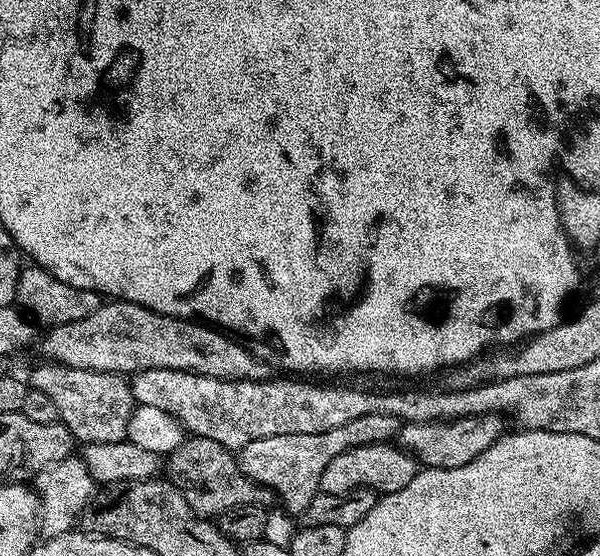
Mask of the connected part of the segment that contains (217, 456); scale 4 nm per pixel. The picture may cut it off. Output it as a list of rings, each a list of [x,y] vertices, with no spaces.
[[[204,436],[184,439],[177,450],[169,453],[165,460],[165,476],[177,490],[181,490],[185,502],[189,502],[189,506],[200,518],[218,518],[236,506],[256,504],[259,508],[267,508],[277,500],[274,492],[253,482],[253,478],[243,473],[232,449]]]

